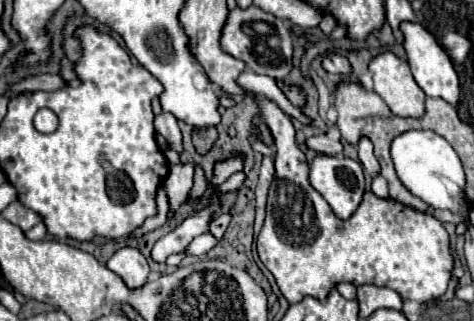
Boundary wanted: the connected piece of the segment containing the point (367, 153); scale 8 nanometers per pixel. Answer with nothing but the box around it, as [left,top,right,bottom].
[357,137,379,175]

